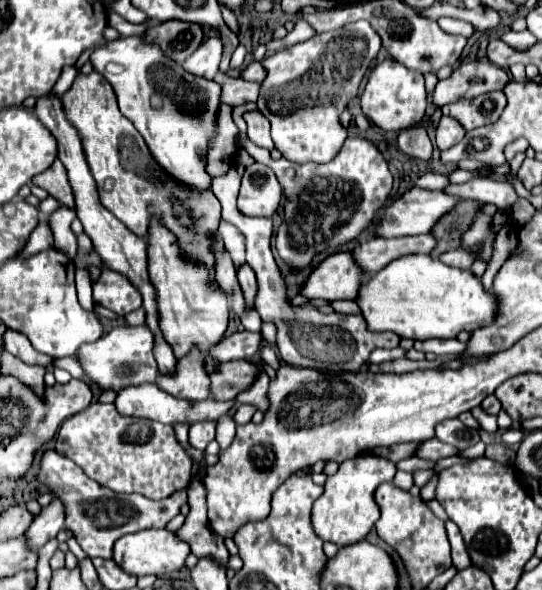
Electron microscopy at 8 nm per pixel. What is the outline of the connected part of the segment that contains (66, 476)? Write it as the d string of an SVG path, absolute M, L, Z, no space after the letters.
M54 449L42 453L36 479L50 489L50 495L54 499L60 497L60 501L64 501L66 527L74 533L76 541L88 557L110 559L112 545L122 535L136 533L140 529L160 529L168 521L172 521L180 513L180 507L186 503L186 491L178 491L164 501L150 501L138 493L114 493L108 487L102 487L100 483L86 477L68 457L58 455Z

